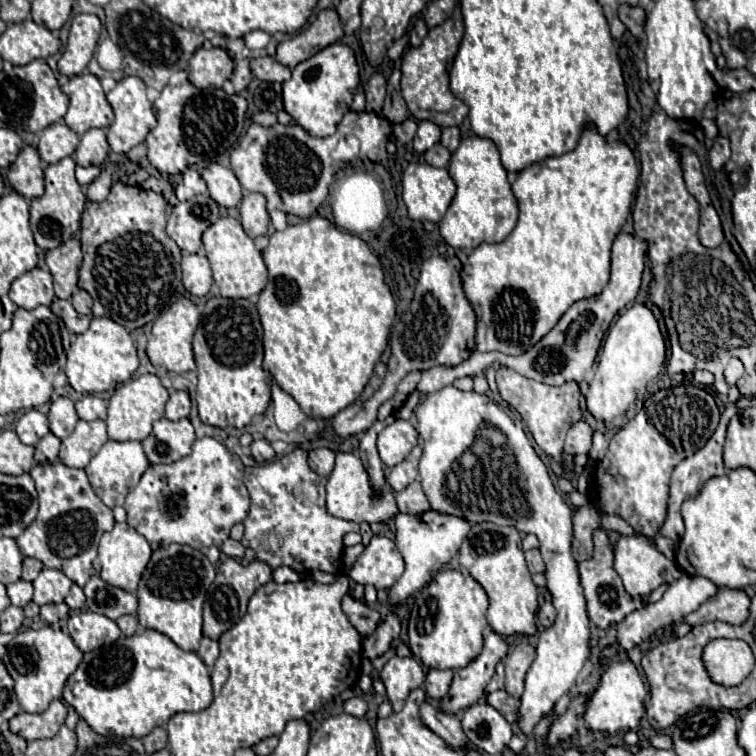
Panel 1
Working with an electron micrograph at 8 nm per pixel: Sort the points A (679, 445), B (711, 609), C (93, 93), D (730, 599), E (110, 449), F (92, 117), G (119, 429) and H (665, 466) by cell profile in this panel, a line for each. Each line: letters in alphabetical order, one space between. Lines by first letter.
A H
B D
C F
E
G

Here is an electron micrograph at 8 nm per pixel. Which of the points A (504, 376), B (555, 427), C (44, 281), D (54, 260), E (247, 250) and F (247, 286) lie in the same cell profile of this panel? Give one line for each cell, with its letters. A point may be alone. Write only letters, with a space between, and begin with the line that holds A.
A B
C
D
E F

